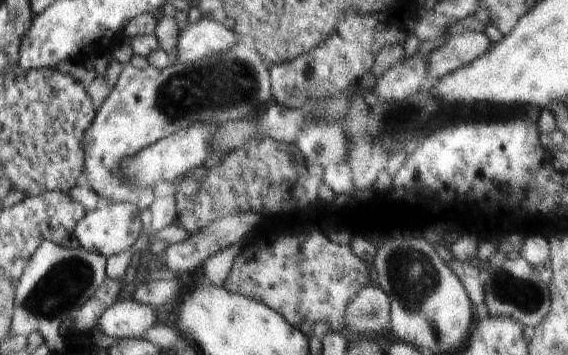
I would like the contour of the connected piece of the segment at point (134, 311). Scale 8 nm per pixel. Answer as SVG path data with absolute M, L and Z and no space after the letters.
M129 293L104 311L98 319L98 331L116 339L144 338L146 331L156 324L156 309L139 303Z

